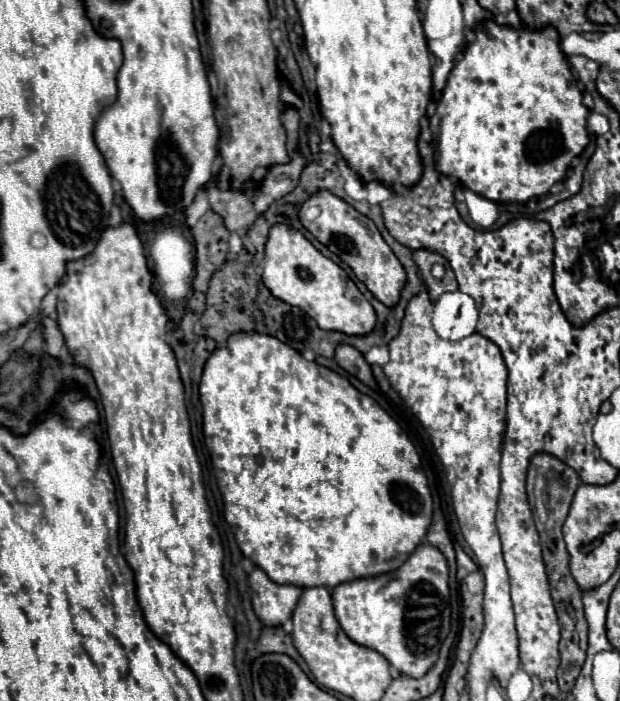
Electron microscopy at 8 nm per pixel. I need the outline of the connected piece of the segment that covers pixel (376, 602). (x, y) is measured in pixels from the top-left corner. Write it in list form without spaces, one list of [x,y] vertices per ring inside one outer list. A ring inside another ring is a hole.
[[[419,545],[395,573],[337,585],[331,597],[341,629],[355,643],[381,653],[399,673],[409,677],[427,675],[451,631],[449,567],[433,545]]]

